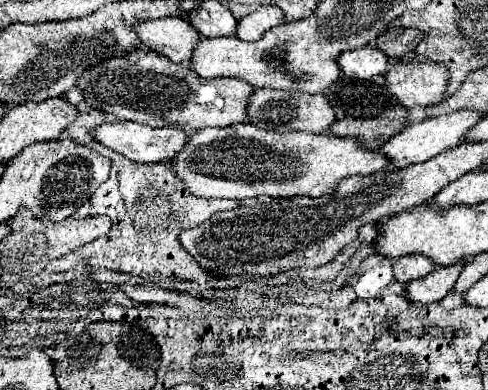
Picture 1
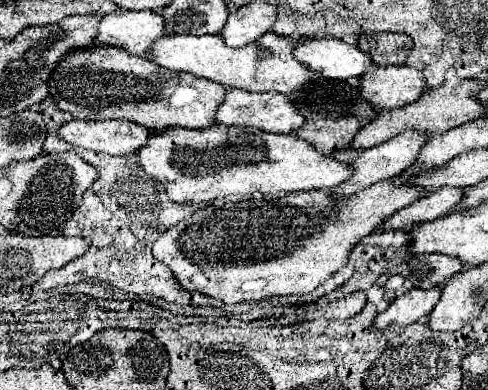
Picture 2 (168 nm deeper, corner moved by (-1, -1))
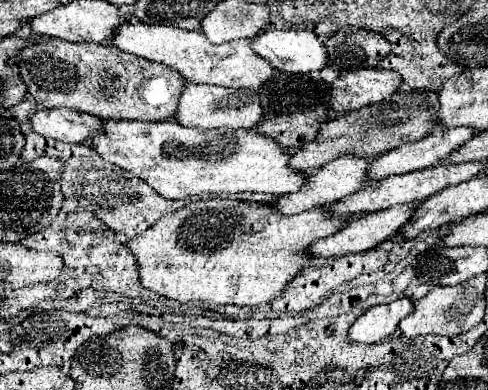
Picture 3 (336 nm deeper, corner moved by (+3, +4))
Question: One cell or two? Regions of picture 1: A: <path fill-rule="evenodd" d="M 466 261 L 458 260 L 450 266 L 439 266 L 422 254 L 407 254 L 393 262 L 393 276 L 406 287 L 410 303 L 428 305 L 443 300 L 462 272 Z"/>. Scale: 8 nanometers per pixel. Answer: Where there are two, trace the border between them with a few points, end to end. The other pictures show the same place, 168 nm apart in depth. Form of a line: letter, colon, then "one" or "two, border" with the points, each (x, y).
A: two, border (437, 267), (425, 276), (416, 277), (405, 285)

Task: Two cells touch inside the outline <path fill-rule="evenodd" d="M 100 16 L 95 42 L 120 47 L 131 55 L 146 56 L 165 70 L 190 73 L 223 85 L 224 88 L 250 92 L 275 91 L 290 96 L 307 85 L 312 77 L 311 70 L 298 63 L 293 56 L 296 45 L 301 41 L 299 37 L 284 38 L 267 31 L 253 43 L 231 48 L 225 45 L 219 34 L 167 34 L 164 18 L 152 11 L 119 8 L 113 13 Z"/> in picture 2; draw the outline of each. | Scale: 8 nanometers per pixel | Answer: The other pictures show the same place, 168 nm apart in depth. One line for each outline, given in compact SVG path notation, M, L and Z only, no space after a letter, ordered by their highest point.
M119 8L113 13L106 13L106 15L100 16L95 42L120 47L120 49L124 49L131 55L145 56L148 46L151 46L152 42L156 42L166 33L164 18L161 18L161 15L156 12Z
M272 31L264 33L260 39L244 47L231 48L225 45L219 34L173 35L163 37L148 46L146 58L165 70L179 71L208 79L224 88L241 89L250 92L283 93L290 96L302 89L312 77L308 67L296 61L293 52L301 38L284 38Z

